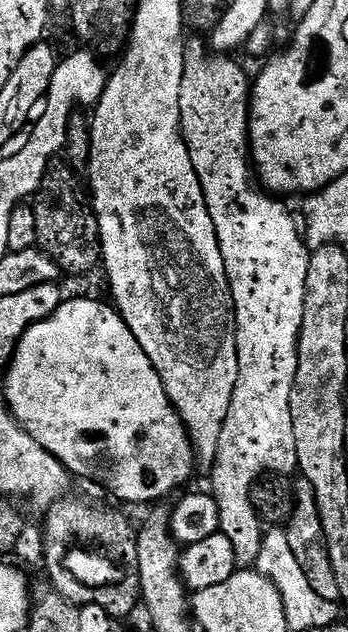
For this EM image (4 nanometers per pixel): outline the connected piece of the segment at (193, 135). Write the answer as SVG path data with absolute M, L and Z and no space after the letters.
M191 38L186 40L179 122L183 128L183 140L191 151L191 160L205 193L209 217L213 217L213 229L217 229L217 241L221 245L221 257L225 261L227 280L235 302L235 340L239 346L239 376L233 389L233 401L229 405L229 417L225 417L223 422L221 445L209 469L209 493L217 501L219 530L232 542L238 566L251 569L256 566L265 534L264 520L256 504L255 507L251 504L251 490L262 475L294 476L299 465L297 437L293 437L293 413L289 409L289 401L297 377L299 330L303 320L311 251L301 234L300 224L298 227L294 217L287 212L283 204L286 202L260 189L253 178L253 163L249 158L252 80L249 75L247 79L241 64L231 60L234 58L213 53L204 40L204 44L199 40L202 38Z

